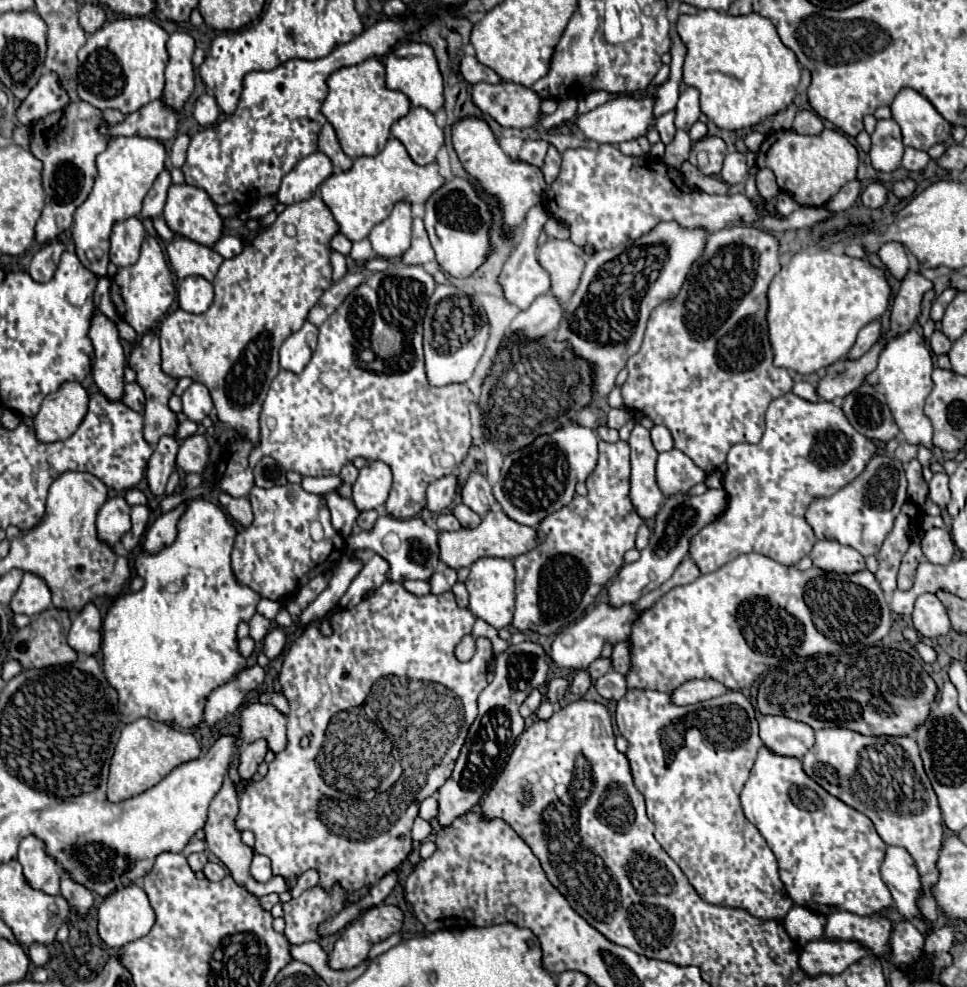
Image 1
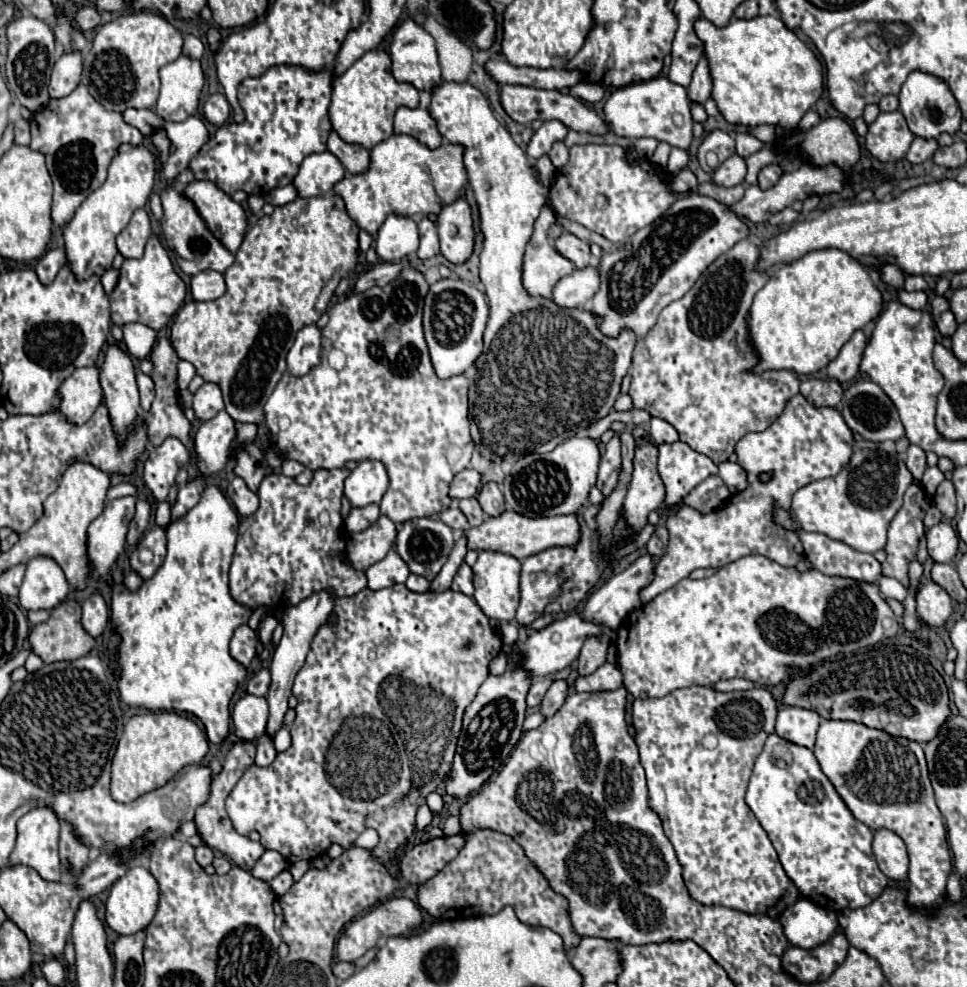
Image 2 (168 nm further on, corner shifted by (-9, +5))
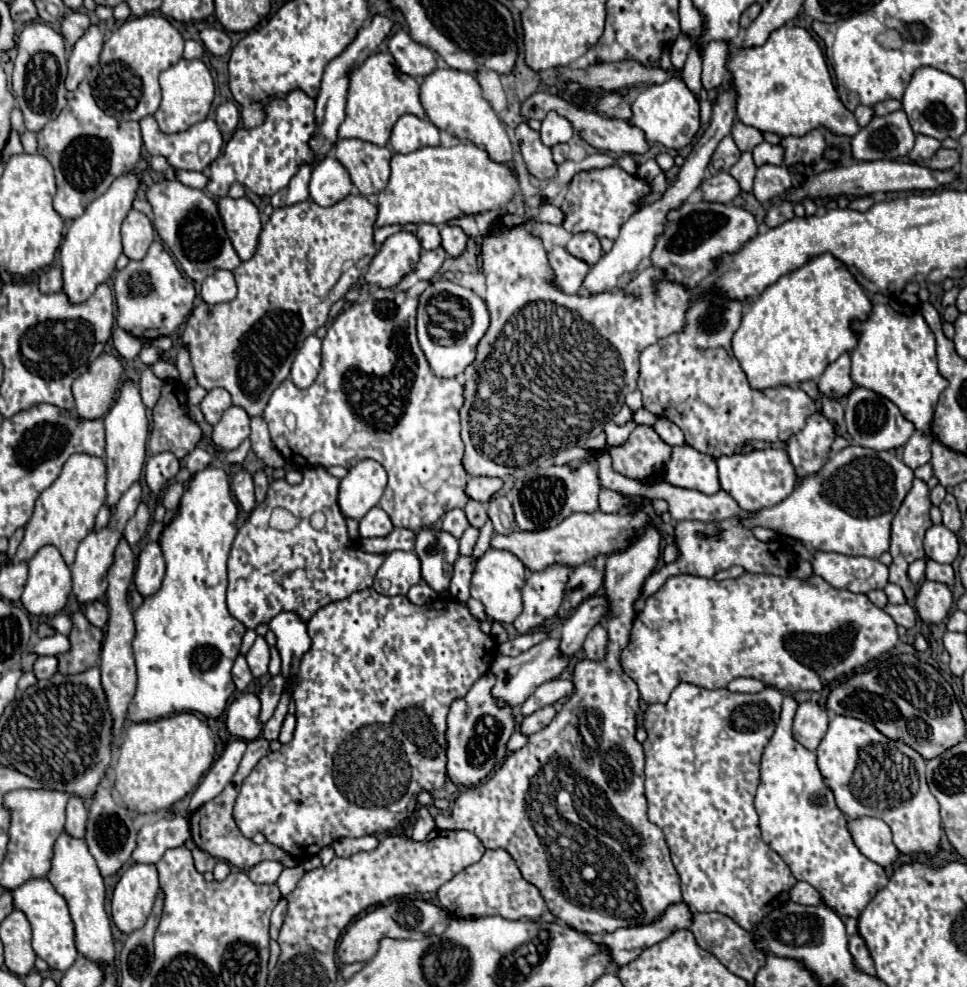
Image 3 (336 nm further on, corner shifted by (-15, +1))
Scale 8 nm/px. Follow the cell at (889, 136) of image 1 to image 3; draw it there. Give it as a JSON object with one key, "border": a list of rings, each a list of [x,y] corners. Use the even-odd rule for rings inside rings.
{"border":[[[902,109],[884,117],[874,117],[852,137],[854,161],[898,159],[908,155],[914,147],[914,131]]]}

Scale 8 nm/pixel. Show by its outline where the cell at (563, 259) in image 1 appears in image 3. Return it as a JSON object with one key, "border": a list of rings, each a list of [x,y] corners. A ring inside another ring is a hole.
{"border":[[[576,233],[568,247],[566,247],[574,257],[586,261],[588,265],[594,265],[600,257],[602,257],[602,247],[600,247],[600,239],[594,233]]]}

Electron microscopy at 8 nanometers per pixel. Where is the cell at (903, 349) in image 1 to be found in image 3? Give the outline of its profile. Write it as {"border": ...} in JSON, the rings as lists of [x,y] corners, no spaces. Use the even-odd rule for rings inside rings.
{"border":[[[870,295],[872,309],[864,321],[852,321],[850,329],[858,333],[858,345],[850,351],[850,377],[854,385],[872,389],[874,393],[880,393],[882,397],[888,397],[900,413],[916,425],[916,429],[924,429],[930,433],[930,423],[932,423],[932,413],[938,403],[938,395],[948,387],[948,381],[938,371],[936,365],[936,341],[934,333],[926,325],[922,313],[918,309],[906,307],[896,299],[884,299],[884,295]]]}

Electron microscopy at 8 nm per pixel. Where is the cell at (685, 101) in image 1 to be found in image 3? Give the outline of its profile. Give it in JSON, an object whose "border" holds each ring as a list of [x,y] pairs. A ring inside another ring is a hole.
{"border":[[[710,41],[704,47],[704,53],[702,53],[702,59],[704,59],[702,85],[704,85],[704,89],[722,85],[722,81],[728,77],[728,69],[726,69],[728,57],[730,57],[730,51],[728,51],[726,41]]]}

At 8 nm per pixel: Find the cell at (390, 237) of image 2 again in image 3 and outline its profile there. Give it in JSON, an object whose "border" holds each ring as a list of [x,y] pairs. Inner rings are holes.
{"border":[[[398,231],[384,241],[376,257],[372,259],[368,271],[364,273],[364,281],[370,287],[392,289],[396,287],[404,275],[408,275],[420,257],[420,241],[414,233]]]}

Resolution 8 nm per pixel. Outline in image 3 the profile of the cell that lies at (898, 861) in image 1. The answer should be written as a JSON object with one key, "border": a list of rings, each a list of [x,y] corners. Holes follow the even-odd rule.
{"border":[[[874,817],[848,819],[848,831],[854,839],[854,845],[870,861],[882,867],[890,867],[896,861],[898,849],[892,843],[892,833],[884,821],[874,819]]]}

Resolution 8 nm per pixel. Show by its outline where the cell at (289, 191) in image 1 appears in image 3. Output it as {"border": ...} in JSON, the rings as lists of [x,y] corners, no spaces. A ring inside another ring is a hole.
{"border":[[[334,157],[322,159],[310,179],[310,199],[320,207],[330,207],[342,201],[352,189],[348,171]]]}

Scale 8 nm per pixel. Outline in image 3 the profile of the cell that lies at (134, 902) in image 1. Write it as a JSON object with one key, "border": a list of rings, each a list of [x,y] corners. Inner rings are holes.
{"border":[[[132,863],[122,873],[112,895],[112,919],[122,933],[132,933],[144,925],[158,889],[156,865]]]}

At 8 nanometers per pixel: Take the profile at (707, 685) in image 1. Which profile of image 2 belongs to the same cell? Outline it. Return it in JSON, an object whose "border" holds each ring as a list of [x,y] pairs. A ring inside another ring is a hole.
{"border":[[[726,679],[726,681],[718,681],[712,685],[712,689],[718,691],[742,691],[742,689],[752,689],[754,683],[746,681],[746,679]]]}

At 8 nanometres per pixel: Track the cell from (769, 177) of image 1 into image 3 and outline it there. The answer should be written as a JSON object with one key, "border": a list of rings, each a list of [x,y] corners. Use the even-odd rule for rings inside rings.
{"border":[[[762,165],[754,177],[754,197],[760,203],[770,199],[782,199],[792,189],[792,175],[782,165]]]}

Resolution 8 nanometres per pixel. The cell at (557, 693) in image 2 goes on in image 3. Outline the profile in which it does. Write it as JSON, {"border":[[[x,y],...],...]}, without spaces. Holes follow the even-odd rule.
{"border":[[[552,705],[544,707],[544,709],[538,709],[536,713],[524,717],[524,721],[520,723],[520,733],[522,735],[532,735],[532,733],[538,733],[540,729],[544,729],[556,715],[556,709]]]}

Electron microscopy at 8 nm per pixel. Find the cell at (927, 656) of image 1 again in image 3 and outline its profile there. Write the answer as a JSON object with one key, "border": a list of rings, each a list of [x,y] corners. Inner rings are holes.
{"border":[[[888,603],[884,610],[902,627],[906,629],[912,629],[916,624],[916,611],[913,606],[908,603],[902,605],[894,605]]]}

